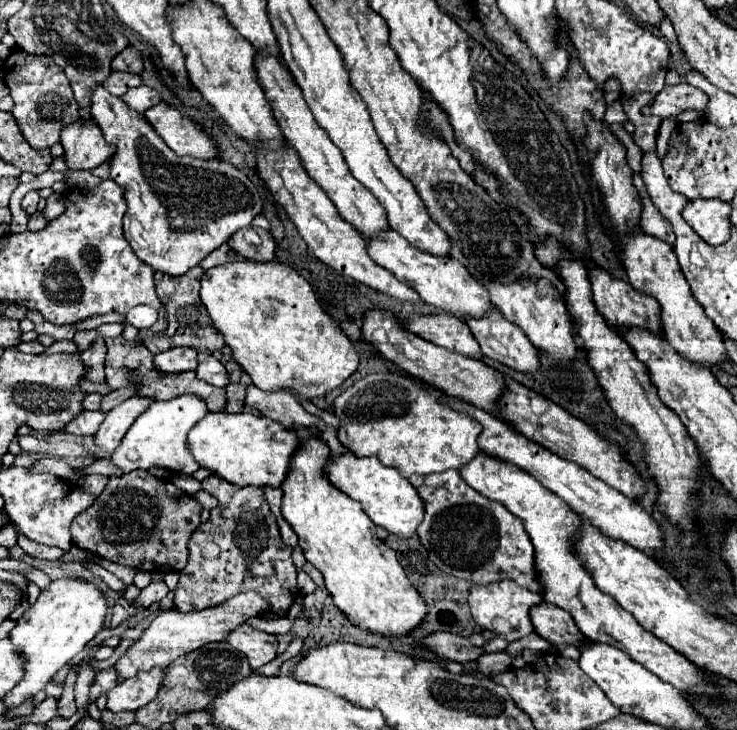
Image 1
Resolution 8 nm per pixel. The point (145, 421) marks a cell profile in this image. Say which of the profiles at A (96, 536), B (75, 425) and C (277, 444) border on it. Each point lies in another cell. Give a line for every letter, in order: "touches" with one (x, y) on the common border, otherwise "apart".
A: touches (136, 469)
B: apart
C: touches (186, 440)

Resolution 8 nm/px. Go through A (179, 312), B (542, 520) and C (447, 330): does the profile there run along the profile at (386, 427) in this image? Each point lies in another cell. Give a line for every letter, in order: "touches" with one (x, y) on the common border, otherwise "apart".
A: apart
B: touches (469, 461)
C: apart

